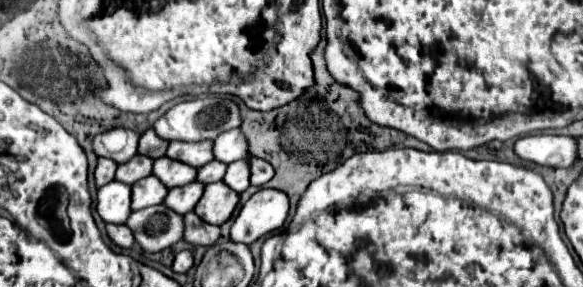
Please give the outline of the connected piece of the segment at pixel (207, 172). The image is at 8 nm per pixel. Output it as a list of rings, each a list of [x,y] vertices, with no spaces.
[[[216,159],[214,161],[210,161],[210,163],[206,163],[204,167],[200,167],[198,169],[198,181],[202,181],[202,183],[214,183],[214,181],[220,181],[222,179],[222,175],[226,173],[226,163],[218,163]]]

